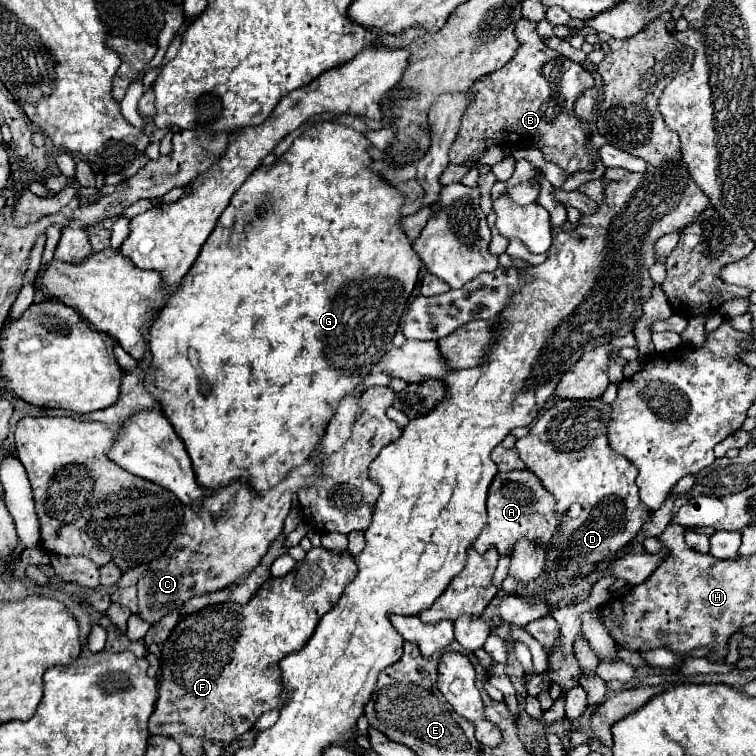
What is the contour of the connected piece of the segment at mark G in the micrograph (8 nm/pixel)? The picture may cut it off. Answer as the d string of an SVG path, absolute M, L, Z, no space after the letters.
M311 122L309 128L293 140L291 148L283 156L279 156L271 166L257 168L233 194L229 206L219 216L215 230L203 244L193 268L183 278L177 292L169 296L167 304L149 328L149 350L153 340L153 358L149 374L145 376L147 388L161 402L165 416L183 438L193 460L197 480L205 488L217 490L239 478L249 482L259 494L265 494L265 490L279 484L293 466L299 466L315 450L329 418L337 408L337 402L345 394L353 392L389 350L389 344L399 328L401 314L407 306L407 298L417 282L421 258L413 250L413 242L401 226L401 206L405 204L405 196L371 168L371 146L373 144L365 138L365 134L353 130L351 126L339 122Z

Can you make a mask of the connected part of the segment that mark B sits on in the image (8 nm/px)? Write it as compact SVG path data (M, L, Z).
M521 18L515 34L521 46L501 70L489 74L489 78L477 86L477 92L463 112L457 140L449 150L449 160L461 164L475 152L485 150L483 140L495 138L511 148L541 148L545 160L559 164L569 176L577 170L593 170L595 164L583 148L585 132L573 114L577 94L593 86L593 76L581 64L551 50L537 34L537 22Z

